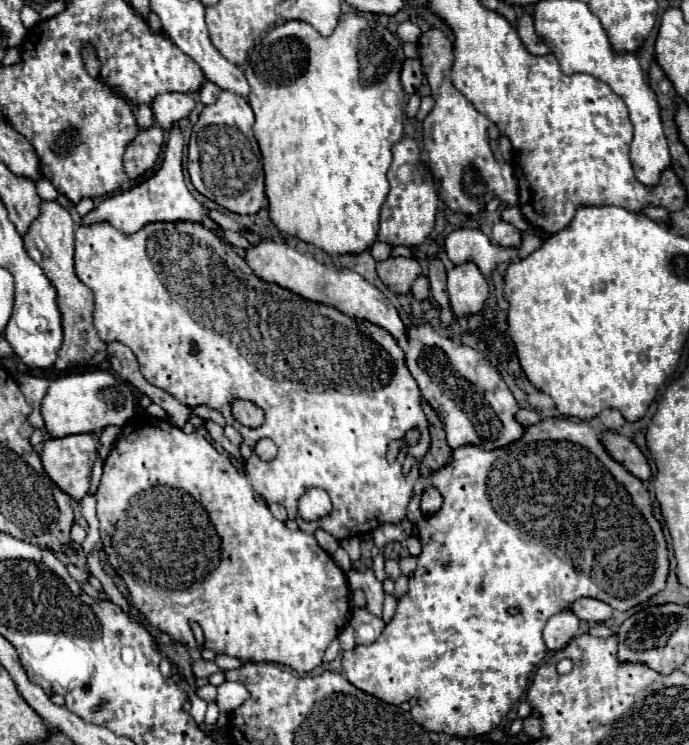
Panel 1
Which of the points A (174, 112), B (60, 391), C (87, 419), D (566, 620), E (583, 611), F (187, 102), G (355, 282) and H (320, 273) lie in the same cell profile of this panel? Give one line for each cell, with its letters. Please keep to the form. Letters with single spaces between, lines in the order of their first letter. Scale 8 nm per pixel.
A F
B C
D
E
G H

